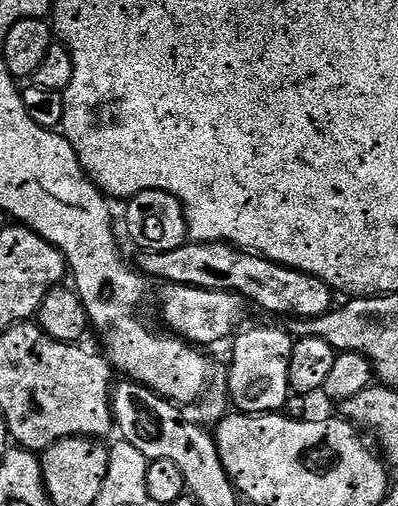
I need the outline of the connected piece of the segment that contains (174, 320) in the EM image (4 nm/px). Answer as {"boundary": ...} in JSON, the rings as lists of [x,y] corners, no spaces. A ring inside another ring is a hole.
{"boundary":[[[167,284],[164,289],[159,312],[167,323],[166,331],[196,346],[219,344],[227,339],[230,341],[240,331],[249,309],[248,301],[237,292],[218,292],[180,284]]]}

